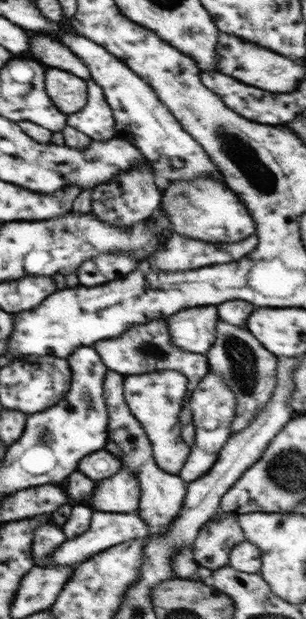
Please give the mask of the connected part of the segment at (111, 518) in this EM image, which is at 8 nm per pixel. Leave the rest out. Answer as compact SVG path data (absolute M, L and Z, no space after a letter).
M137 511L114 514L96 512L96 514L92 516L90 530L86 530L86 532L84 532L82 536L78 536L78 538L66 540L60 548L56 548L56 550L52 552L52 556L48 558L47 567L69 567L70 569L75 569L82 564L82 562L86 562L88 558L92 559L92 556L96 556L98 552L102 552L102 550L106 550L106 548L131 541L132 539L143 539L144 537L148 537L149 534L148 524L140 518L140 514L138 514Z

